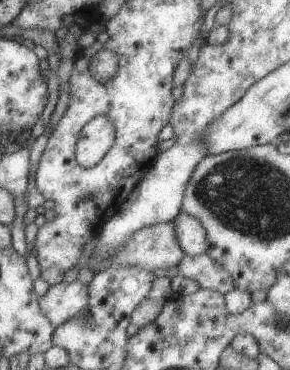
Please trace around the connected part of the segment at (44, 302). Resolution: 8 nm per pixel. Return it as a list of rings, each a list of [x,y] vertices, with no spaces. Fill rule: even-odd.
[[[74,280],[68,284],[60,282],[53,286],[49,286],[47,292],[42,297],[38,298],[38,307],[42,315],[48,319],[48,323],[54,327],[58,327],[61,323],[78,315],[80,311],[86,311],[88,299],[89,287],[86,287],[84,282],[80,283],[78,280]]]

